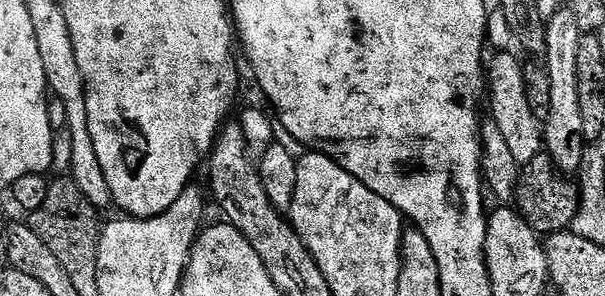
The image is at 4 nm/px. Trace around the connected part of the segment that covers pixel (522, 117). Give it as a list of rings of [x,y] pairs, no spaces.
[[[498,51],[487,64],[487,108],[493,111],[491,122],[499,126],[504,140],[509,144],[515,162],[522,166],[530,164],[543,152],[543,124],[531,112],[526,99],[527,88],[523,82],[524,63],[522,58],[513,56],[512,51]]]

